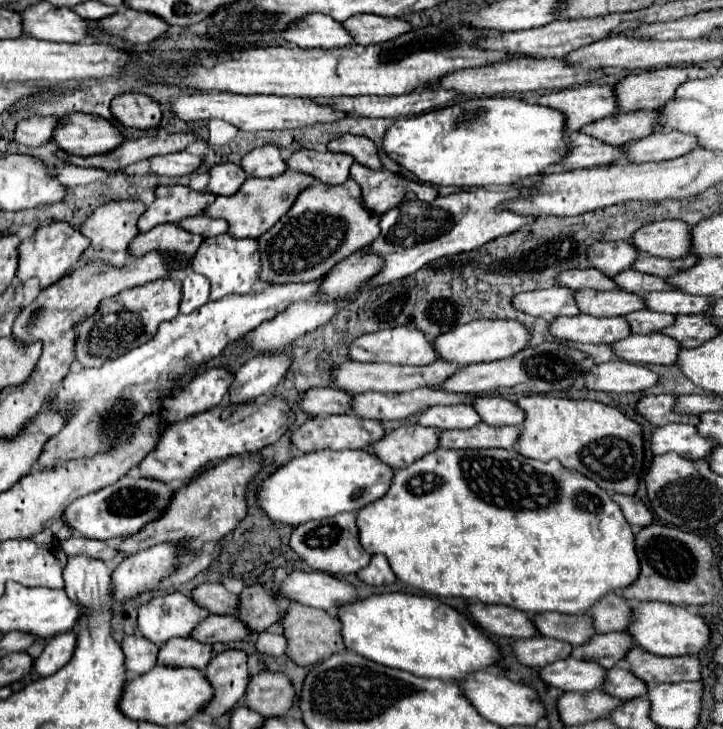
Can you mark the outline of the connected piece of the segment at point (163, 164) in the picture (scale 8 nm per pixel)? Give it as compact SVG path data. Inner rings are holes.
M182 150L166 156L154 156L150 160L150 170L158 176L184 176L198 172L200 164L202 164L202 156Z

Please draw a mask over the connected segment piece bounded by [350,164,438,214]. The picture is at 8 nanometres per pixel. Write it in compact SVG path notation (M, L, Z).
M352 164L350 178L360 184L364 204L380 214L396 208L396 204L400 204L408 192L414 192L422 202L430 202L438 196L438 190L430 184L404 180L396 174L390 174L388 170L376 172L372 168L364 168L362 164Z

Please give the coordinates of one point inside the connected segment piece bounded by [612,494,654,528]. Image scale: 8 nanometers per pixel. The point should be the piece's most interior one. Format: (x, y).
(635, 511)

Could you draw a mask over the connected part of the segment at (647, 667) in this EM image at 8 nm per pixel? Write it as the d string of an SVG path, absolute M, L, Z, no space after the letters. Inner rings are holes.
M634 646L626 662L630 664L630 672L644 680L644 684L660 684L660 682L684 682L684 680L700 680L700 662L698 656L676 656L664 658L644 652Z

